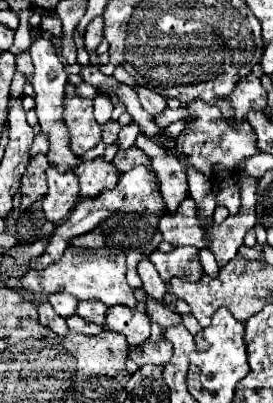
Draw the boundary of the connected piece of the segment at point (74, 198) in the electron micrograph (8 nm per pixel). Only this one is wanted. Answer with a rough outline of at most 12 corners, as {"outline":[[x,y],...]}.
{"outline":[[50,164],[42,200],[46,220],[58,222],[78,204],[72,170]]}

